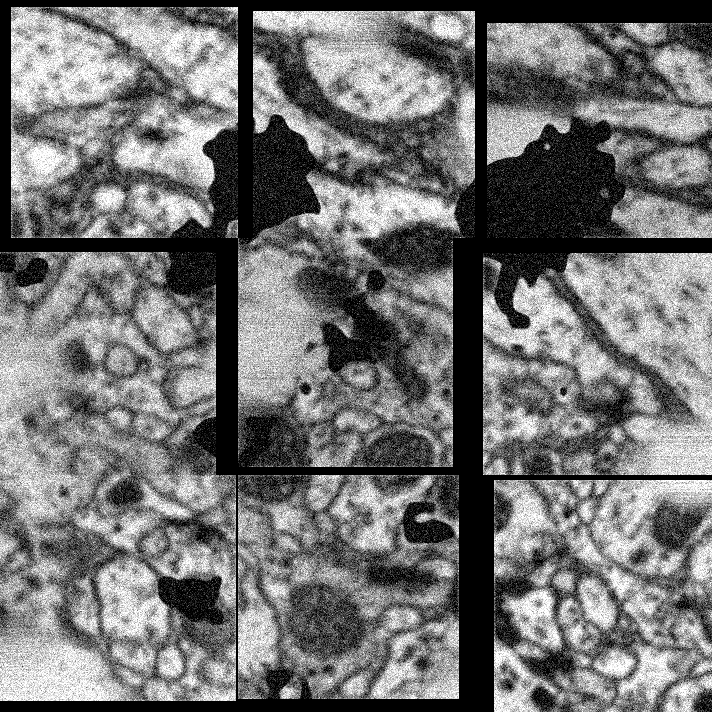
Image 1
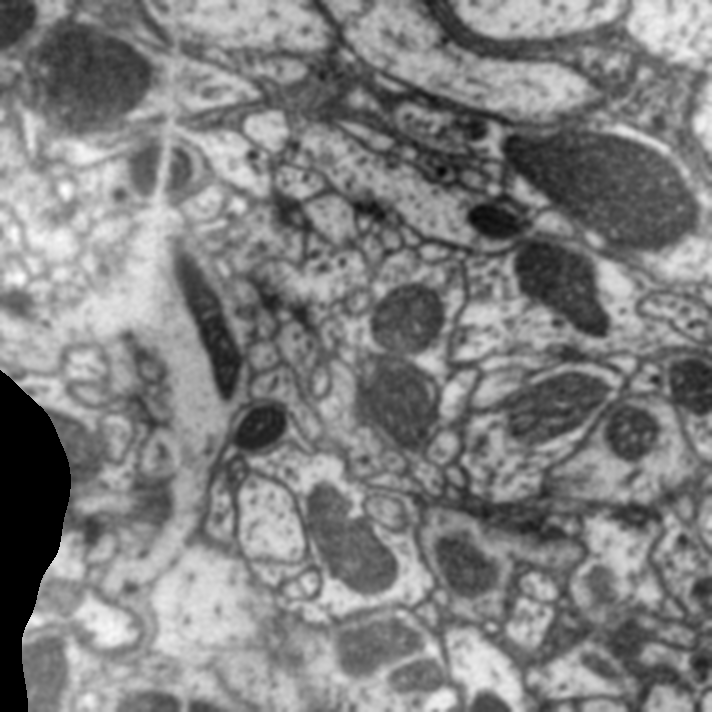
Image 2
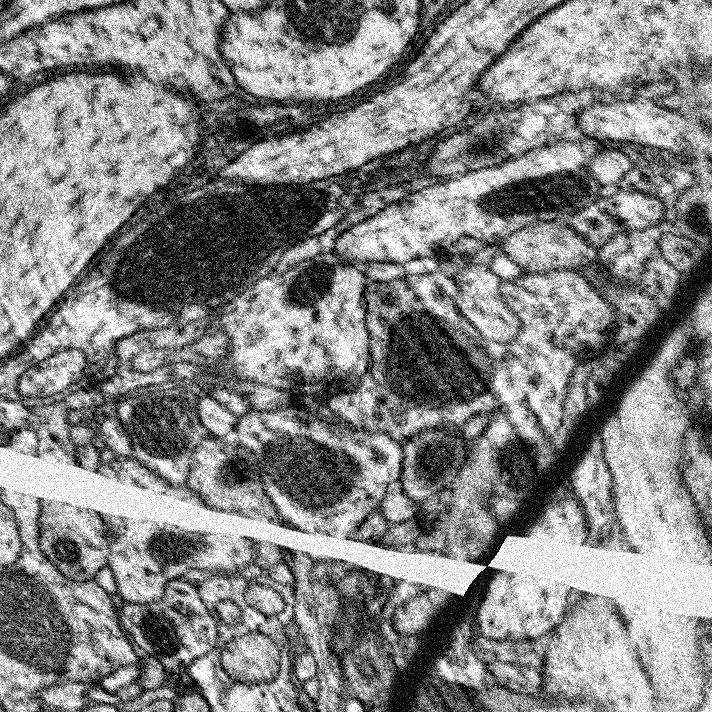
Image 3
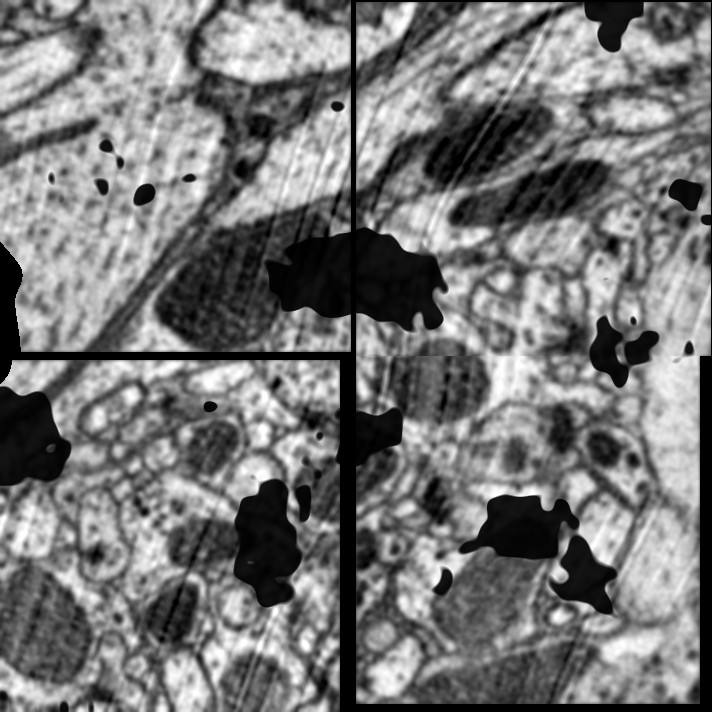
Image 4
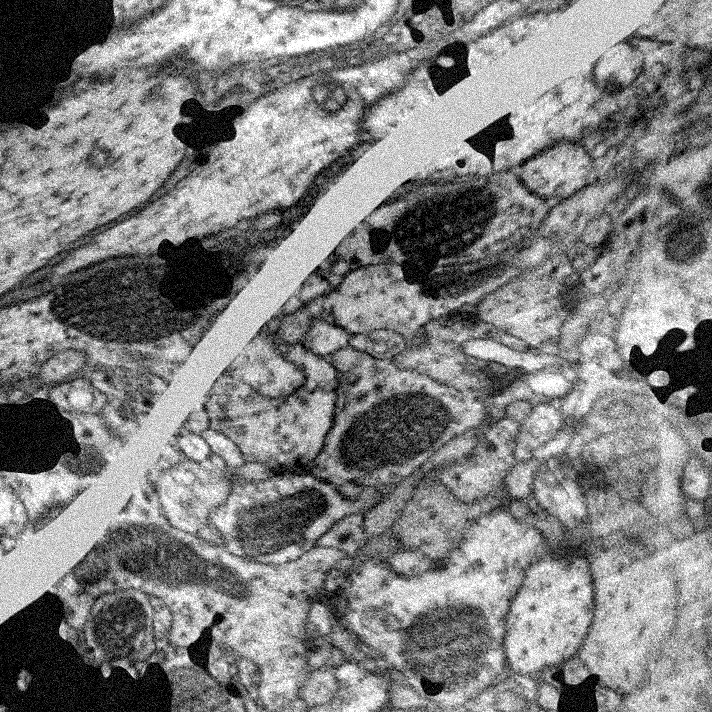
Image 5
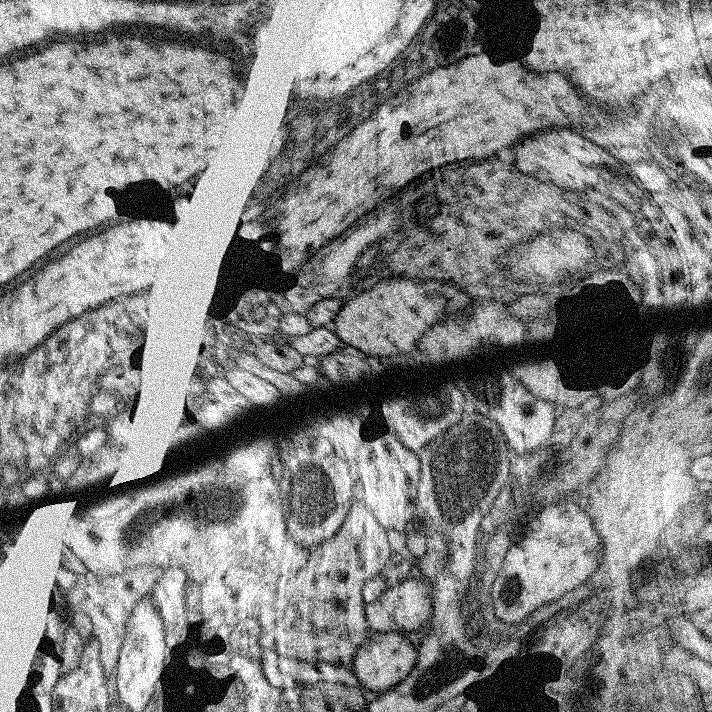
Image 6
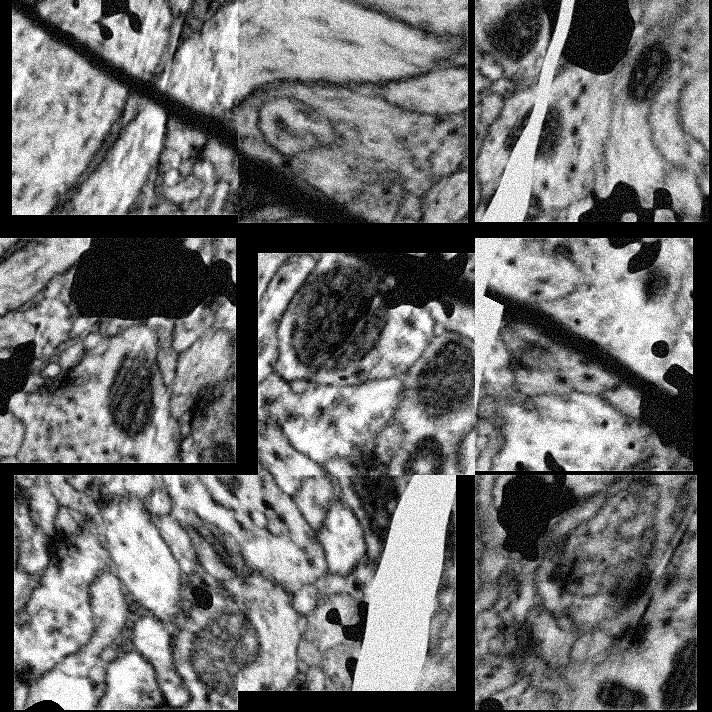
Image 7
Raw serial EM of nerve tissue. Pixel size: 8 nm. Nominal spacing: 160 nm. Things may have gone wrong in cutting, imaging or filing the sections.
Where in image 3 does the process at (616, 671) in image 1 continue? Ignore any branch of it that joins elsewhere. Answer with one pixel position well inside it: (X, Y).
(35, 622)

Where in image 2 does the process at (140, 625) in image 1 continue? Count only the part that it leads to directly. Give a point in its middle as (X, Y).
(272, 519)

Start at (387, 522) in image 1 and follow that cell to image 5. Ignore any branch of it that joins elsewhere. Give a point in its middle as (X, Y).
(271, 522)

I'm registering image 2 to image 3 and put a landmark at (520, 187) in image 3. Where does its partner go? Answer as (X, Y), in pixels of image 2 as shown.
(338, 152)

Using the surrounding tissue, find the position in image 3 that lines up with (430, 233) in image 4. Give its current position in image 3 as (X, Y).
(431, 221)

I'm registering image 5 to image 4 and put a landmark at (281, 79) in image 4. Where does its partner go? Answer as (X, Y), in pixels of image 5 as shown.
(230, 77)

